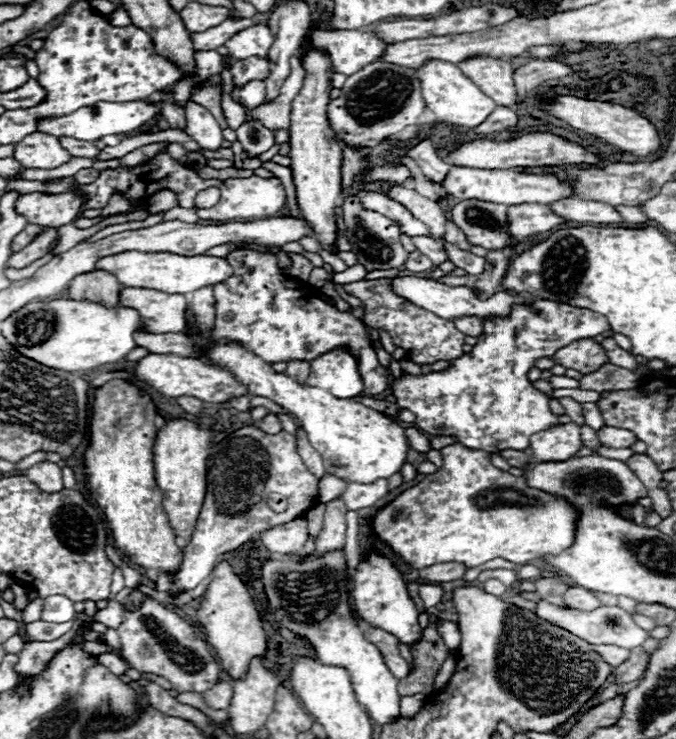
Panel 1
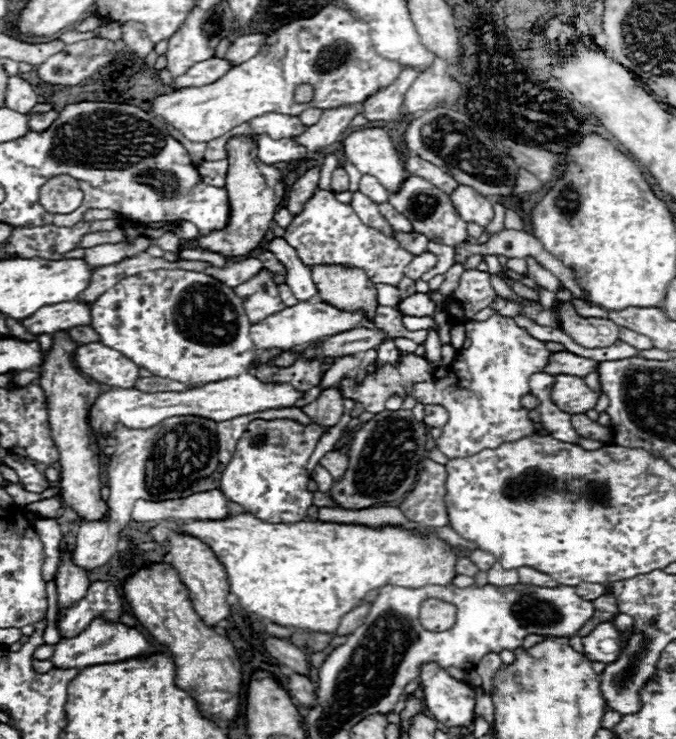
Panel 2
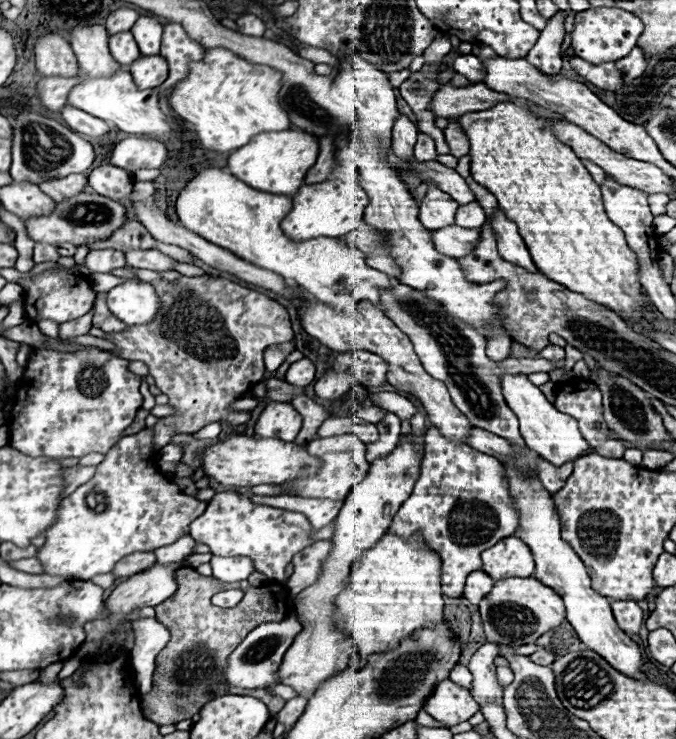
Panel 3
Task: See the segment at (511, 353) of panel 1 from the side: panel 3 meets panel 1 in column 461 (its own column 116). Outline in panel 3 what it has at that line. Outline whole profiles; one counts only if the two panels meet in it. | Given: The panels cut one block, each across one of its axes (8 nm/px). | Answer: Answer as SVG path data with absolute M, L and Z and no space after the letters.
M34 350L28 356L24 378L18 380L14 408L8 422L10 446L26 456L80 458L88 452L106 454L120 440L122 432L134 422L142 406L140 376L128 372L128 362L100 350L80 350L76 354L56 350Z

